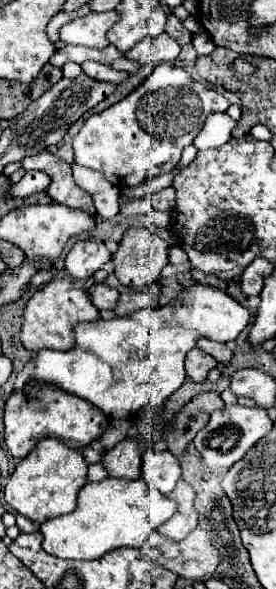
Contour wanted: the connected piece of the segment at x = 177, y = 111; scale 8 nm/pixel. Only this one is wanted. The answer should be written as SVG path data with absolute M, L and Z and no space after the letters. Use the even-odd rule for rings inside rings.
M159 64L129 96L101 114L89 116L73 138L75 164L101 172L113 186L139 186L153 176L169 172L187 144L203 128L205 116L225 112L229 100L215 88L195 82L175 64Z

